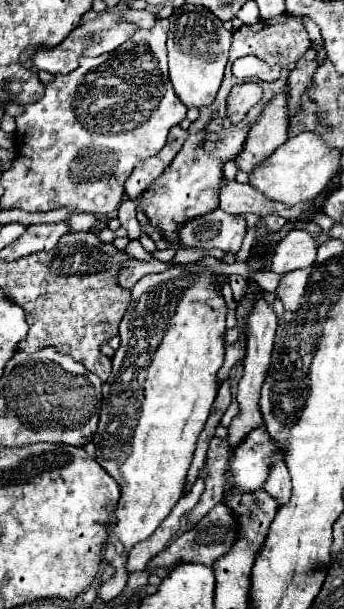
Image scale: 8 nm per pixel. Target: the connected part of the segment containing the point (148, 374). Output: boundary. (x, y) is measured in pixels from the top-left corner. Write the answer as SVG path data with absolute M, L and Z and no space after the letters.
M194 265L188 267L172 267L164 273L156 273L156 275L146 275L142 277L134 287L132 287L132 303L130 309L126 309L126 315L122 317L120 323L120 339L122 345L116 351L116 355L112 357L112 373L108 377L108 381L104 383L104 399L102 399L102 413L100 413L100 423L98 423L98 431L94 433L94 445L96 445L96 461L116 479L116 483L120 485L120 501L114 509L114 521L110 523L110 537L116 537L122 545L124 545L124 553L130 553L132 547L144 539L148 539L158 525L170 515L172 507L178 503L178 499L182 497L182 485L186 481L186 471L190 467L194 449L196 449L196 439L200 435L200 431L206 425L206 419L210 415L210 407L216 399L218 393L218 371L224 363L224 333L226 333L226 301L220 293L214 293L214 289L210 289L210 275L208 271L200 271Z

